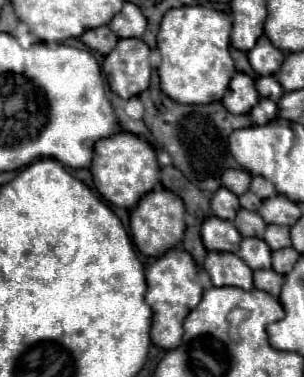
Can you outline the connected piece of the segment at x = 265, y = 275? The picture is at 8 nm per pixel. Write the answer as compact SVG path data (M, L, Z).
M272 269L254 271L254 287L260 289L260 291L266 291L266 293L278 297L280 295L280 289L282 289L282 283L284 283L284 277L278 275Z

